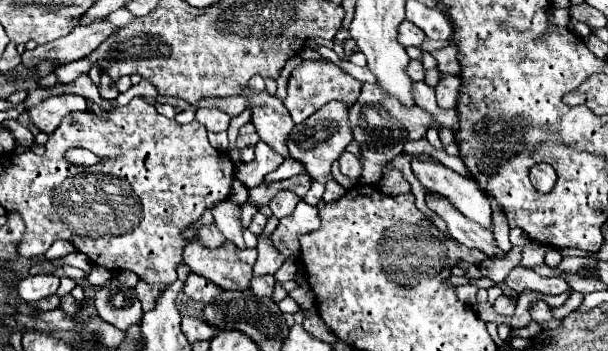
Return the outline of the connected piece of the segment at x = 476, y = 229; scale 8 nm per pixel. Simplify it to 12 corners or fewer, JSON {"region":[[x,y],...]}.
{"region":[[447,198],[425,202],[447,224],[447,232],[489,258],[505,258],[493,232],[465,218]]}

